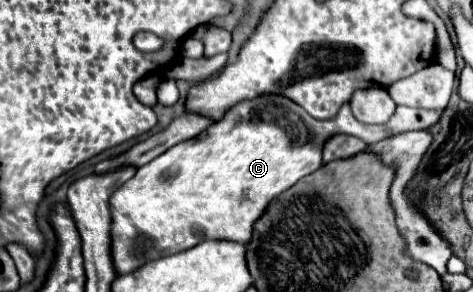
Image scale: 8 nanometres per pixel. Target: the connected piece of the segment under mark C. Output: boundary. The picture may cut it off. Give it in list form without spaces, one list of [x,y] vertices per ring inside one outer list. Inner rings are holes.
[[[260,95],[256,99],[238,103],[236,107],[232,107],[232,111],[228,111],[228,115],[210,125],[198,137],[170,147],[166,153],[158,155],[156,159],[140,167],[132,179],[128,179],[122,187],[118,187],[110,195],[110,215],[112,215],[110,251],[116,273],[118,275],[132,273],[138,267],[146,265],[146,261],[186,251],[202,241],[222,239],[248,243],[252,223],[264,213],[266,205],[282,191],[290,189],[298,179],[314,173],[322,165],[322,145],[330,135],[336,133],[358,135],[362,139],[370,139],[370,143],[384,137],[392,137],[386,125],[374,127],[358,123],[354,115],[350,115],[350,103],[344,103],[336,119],[326,121],[312,119],[298,103],[292,103],[292,99],[284,99],[284,95]]]

